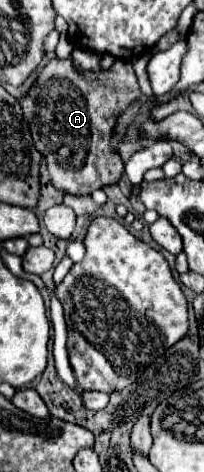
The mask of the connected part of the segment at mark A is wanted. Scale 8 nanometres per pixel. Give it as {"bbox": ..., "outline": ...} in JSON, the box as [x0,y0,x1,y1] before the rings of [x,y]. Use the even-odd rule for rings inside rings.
{"bbox":[20,58,140,194],"outline":[[[72,58],[52,60],[40,72],[38,82],[28,96],[20,100],[36,148],[46,156],[50,180],[68,194],[90,194],[120,180],[124,164],[120,154],[110,150],[110,132],[116,116],[136,98],[140,88],[132,62],[116,60],[106,72],[80,76],[72,68]]]}

